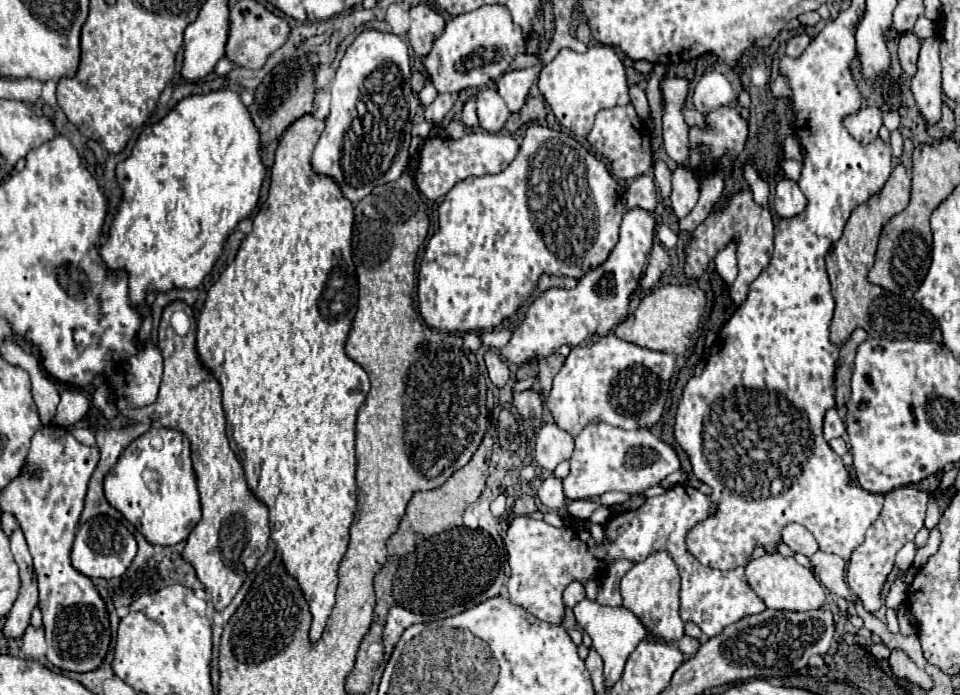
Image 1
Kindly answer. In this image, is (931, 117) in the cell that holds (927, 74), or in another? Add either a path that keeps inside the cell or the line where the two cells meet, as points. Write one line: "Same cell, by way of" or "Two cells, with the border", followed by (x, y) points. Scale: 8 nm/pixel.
Same cell, by way of (934, 108)

